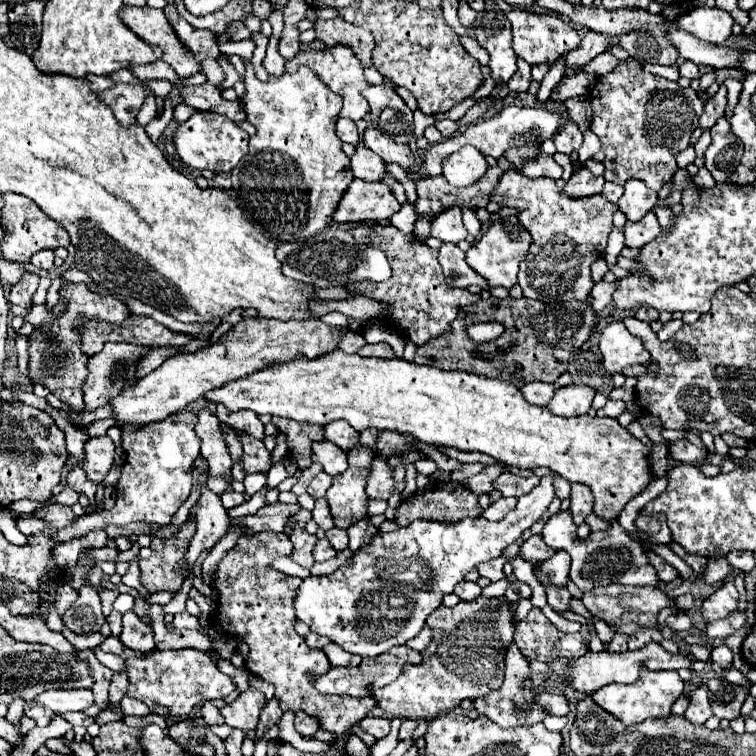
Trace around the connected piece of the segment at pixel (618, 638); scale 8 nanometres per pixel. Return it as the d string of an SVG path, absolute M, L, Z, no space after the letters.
M614 634L612 642L608 644L608 652L610 652L610 650L612 650L612 652L624 652L624 650L628 650L628 640L630 640L630 636Z

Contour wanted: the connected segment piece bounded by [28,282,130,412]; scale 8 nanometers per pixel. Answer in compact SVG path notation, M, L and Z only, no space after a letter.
M66 284L60 288L60 296L66 300L66 310L62 314L54 314L54 310L48 310L46 304L44 306L46 314L50 314L50 322L34 326L36 330L28 336L30 342L30 360L28 360L28 376L32 378L32 382L40 382L46 388L50 388L50 392L60 398L64 404L68 404L74 412L84 412L86 404L84 404L84 392L82 392L82 384L88 376L88 356L82 352L82 336L80 336L80 322L82 320L104 320L110 324L122 324L128 316L128 304L110 296L110 294L98 294L94 290L90 290L90 286L86 284Z

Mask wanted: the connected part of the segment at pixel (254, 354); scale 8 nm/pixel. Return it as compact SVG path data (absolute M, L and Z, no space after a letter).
M273 318L242 319L218 342L210 342L208 346L190 354L170 356L168 360L164 360L162 366L140 378L136 384L126 384L120 396L110 400L110 404L114 406L118 422L148 424L154 420L164 420L172 412L178 412L186 408L186 404L204 396L208 390L248 376L248 372L268 368L268 364L284 364L296 354L310 360L322 354L330 354L338 350L338 342L346 332L346 326L336 328L324 324L318 318L288 321Z

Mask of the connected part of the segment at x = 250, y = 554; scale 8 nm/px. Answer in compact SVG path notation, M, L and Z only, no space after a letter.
M264 531L256 533L254 538L240 538L218 564L214 578L214 590L218 592L214 626L226 638L242 638L250 646L246 670L276 686L276 698L280 698L282 710L304 710L316 716L324 730L336 732L336 744L342 748L342 738L348 734L348 728L368 716L376 702L374 698L352 700L352 696L324 696L308 678L308 674L328 672L330 662L322 650L310 648L304 638L294 632L296 614L292 612L292 600L302 580L272 568L274 558L292 554L292 548L290 538L284 533Z

